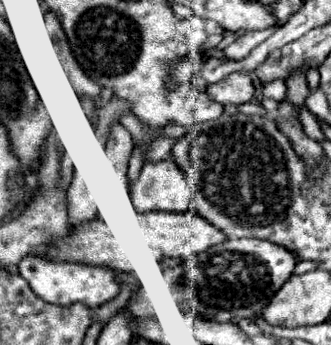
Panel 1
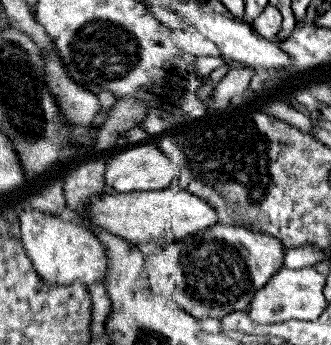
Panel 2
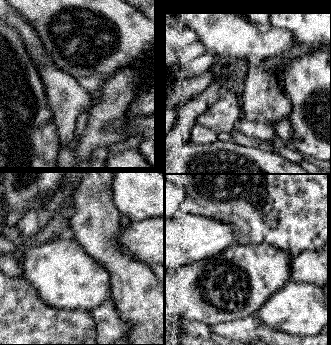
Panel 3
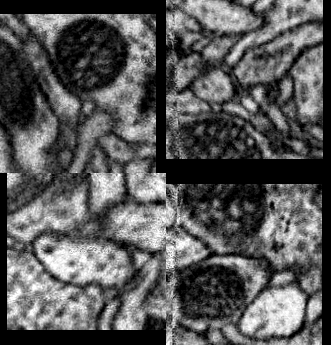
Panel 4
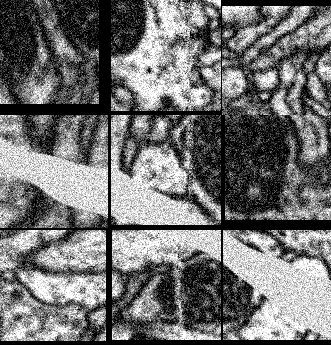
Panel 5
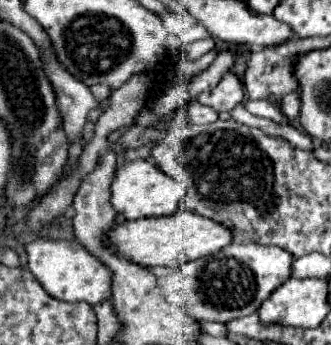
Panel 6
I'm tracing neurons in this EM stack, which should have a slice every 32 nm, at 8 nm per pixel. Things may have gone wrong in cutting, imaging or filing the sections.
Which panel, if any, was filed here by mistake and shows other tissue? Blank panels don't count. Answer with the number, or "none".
none

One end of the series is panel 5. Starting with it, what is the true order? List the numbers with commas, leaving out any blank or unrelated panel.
5, 1, 4, 2, 6, 3

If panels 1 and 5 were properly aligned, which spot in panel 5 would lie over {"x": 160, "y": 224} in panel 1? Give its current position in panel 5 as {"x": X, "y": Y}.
{"x": 144, "y": 236}

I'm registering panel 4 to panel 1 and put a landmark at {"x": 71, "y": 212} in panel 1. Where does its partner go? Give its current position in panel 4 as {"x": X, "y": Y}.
{"x": 95, "y": 191}

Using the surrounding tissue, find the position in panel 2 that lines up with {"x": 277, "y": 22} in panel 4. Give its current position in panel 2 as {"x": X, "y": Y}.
{"x": 295, "y": 60}

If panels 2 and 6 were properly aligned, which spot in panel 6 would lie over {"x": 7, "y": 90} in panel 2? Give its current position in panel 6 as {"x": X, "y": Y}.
{"x": 5, "y": 76}

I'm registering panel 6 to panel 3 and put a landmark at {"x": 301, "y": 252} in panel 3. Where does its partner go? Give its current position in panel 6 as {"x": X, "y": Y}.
{"x": 308, "y": 253}

